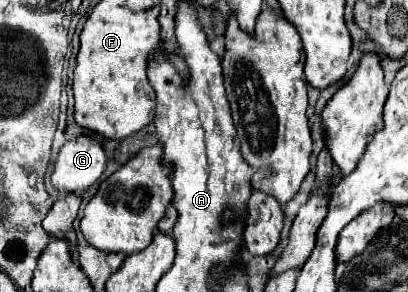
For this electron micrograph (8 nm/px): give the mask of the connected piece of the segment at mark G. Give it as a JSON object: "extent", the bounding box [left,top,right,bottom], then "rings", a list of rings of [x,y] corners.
{"extent":[51,134,107,194],"rings":[[[79,134],[69,138],[55,160],[51,184],[59,192],[81,194],[103,174],[107,166],[107,154],[101,142],[93,136]]]}

